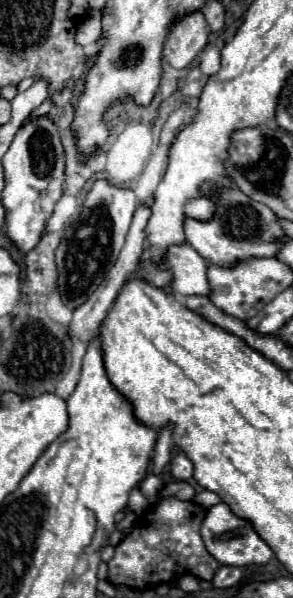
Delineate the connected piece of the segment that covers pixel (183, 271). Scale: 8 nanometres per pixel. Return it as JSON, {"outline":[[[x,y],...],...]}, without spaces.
{"outline":[[[170,246],[168,256],[162,264],[162,268],[170,268],[174,272],[172,284],[166,288],[174,294],[182,296],[208,296],[210,294],[210,284],[208,284],[208,262],[192,250],[192,246]]]}

